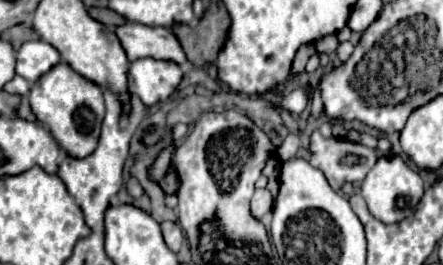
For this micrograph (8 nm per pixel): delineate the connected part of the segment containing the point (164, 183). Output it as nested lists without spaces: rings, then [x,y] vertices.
[[[170,165],[170,169],[166,171],[166,175],[160,179],[160,187],[166,195],[176,195],[178,187],[180,187],[180,177],[178,171],[174,169],[174,165]]]

